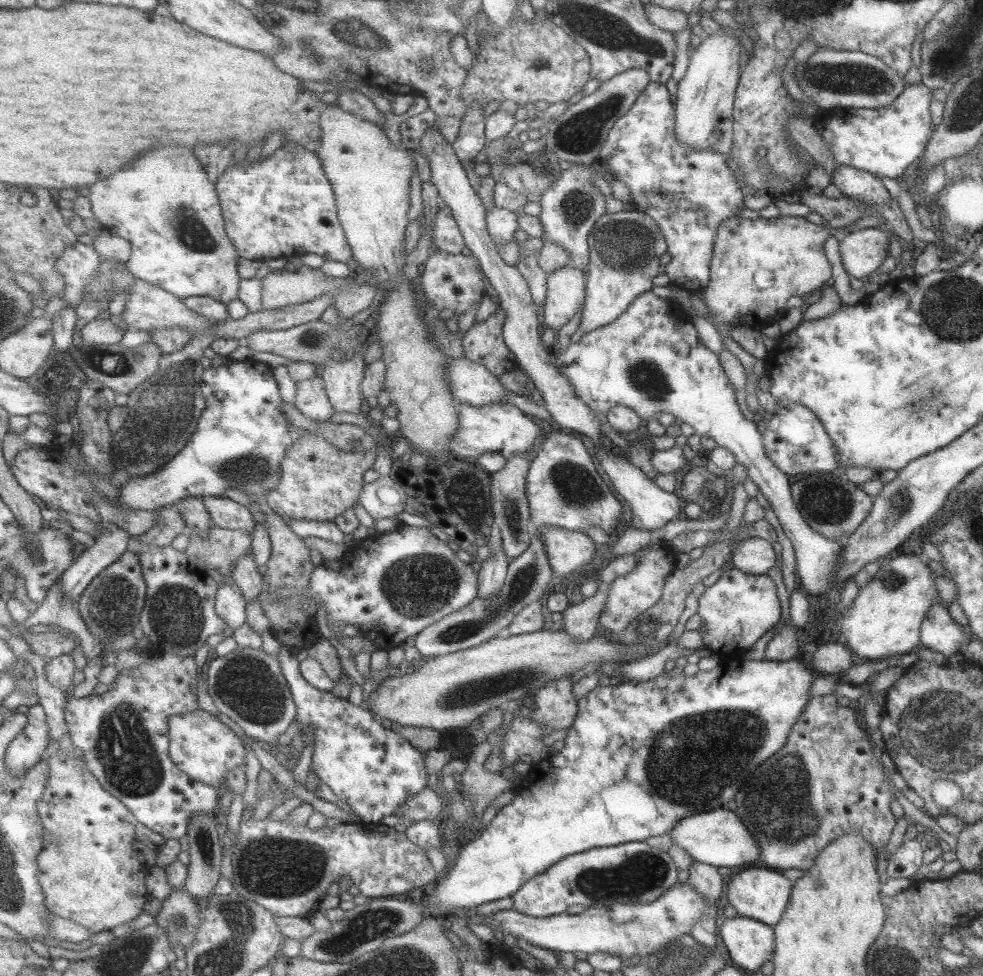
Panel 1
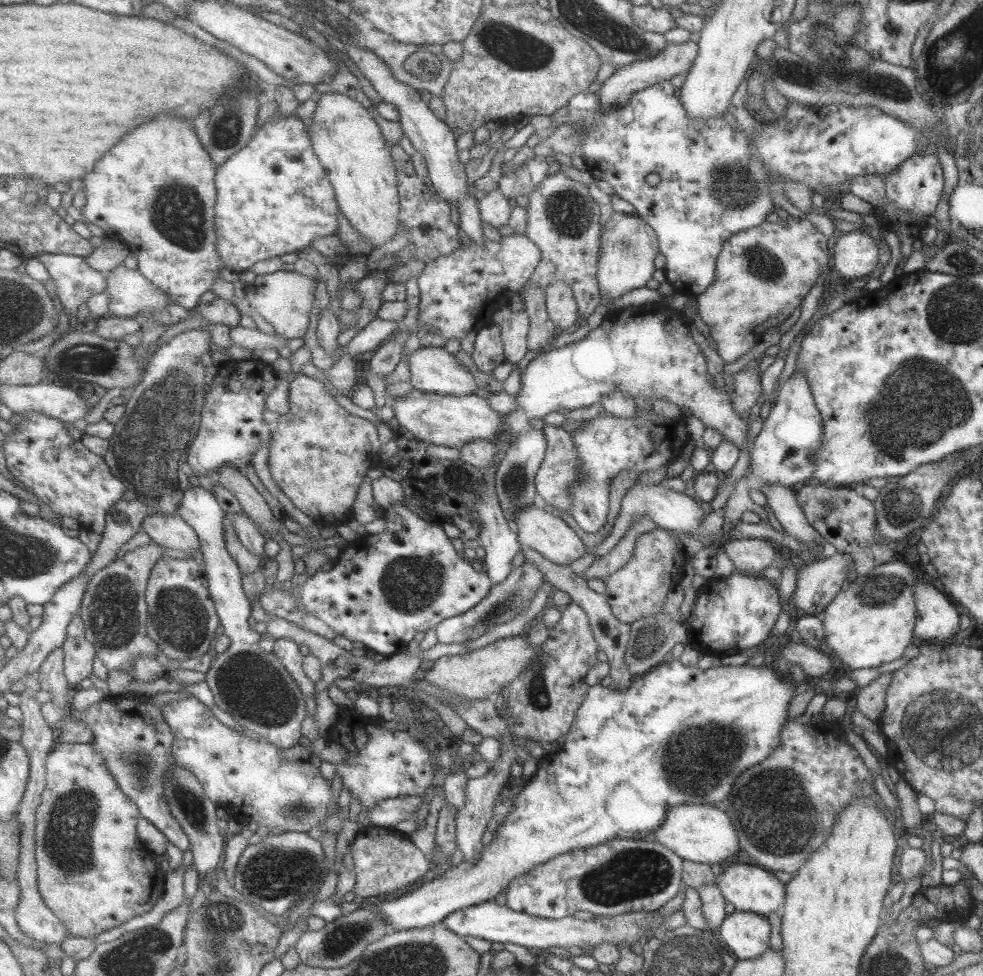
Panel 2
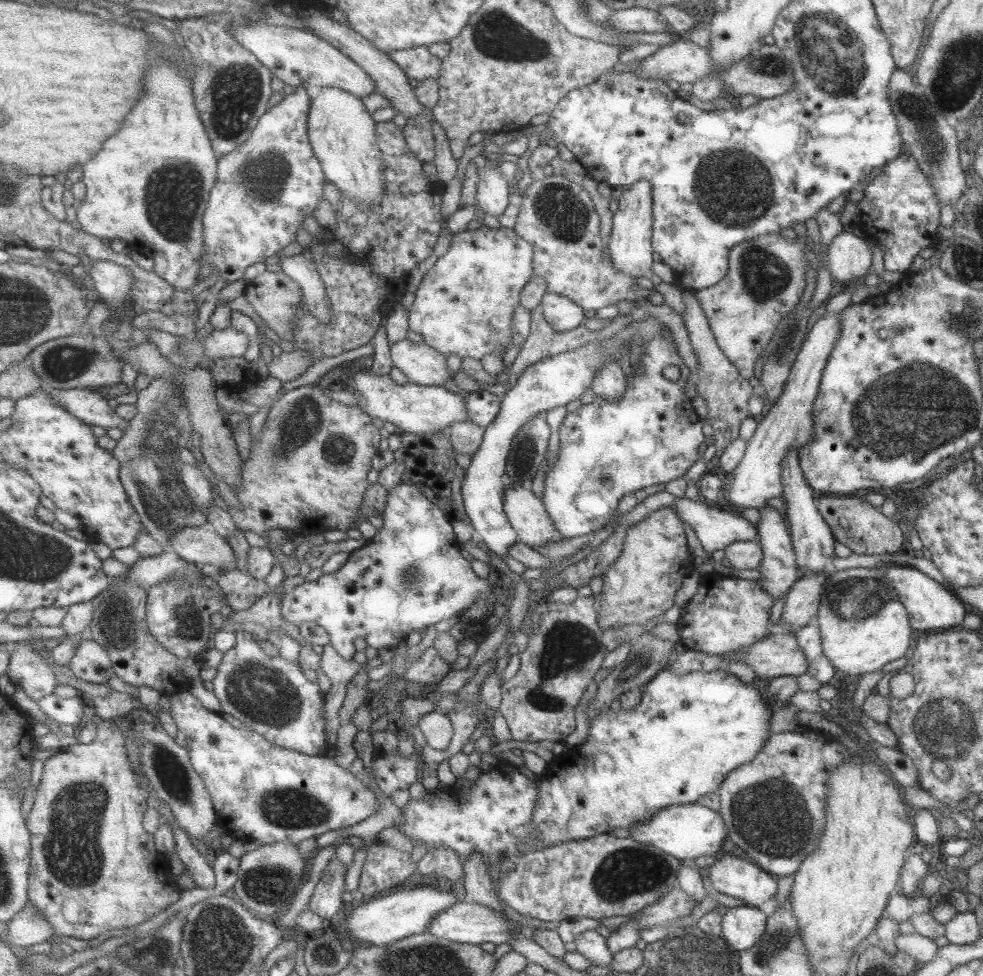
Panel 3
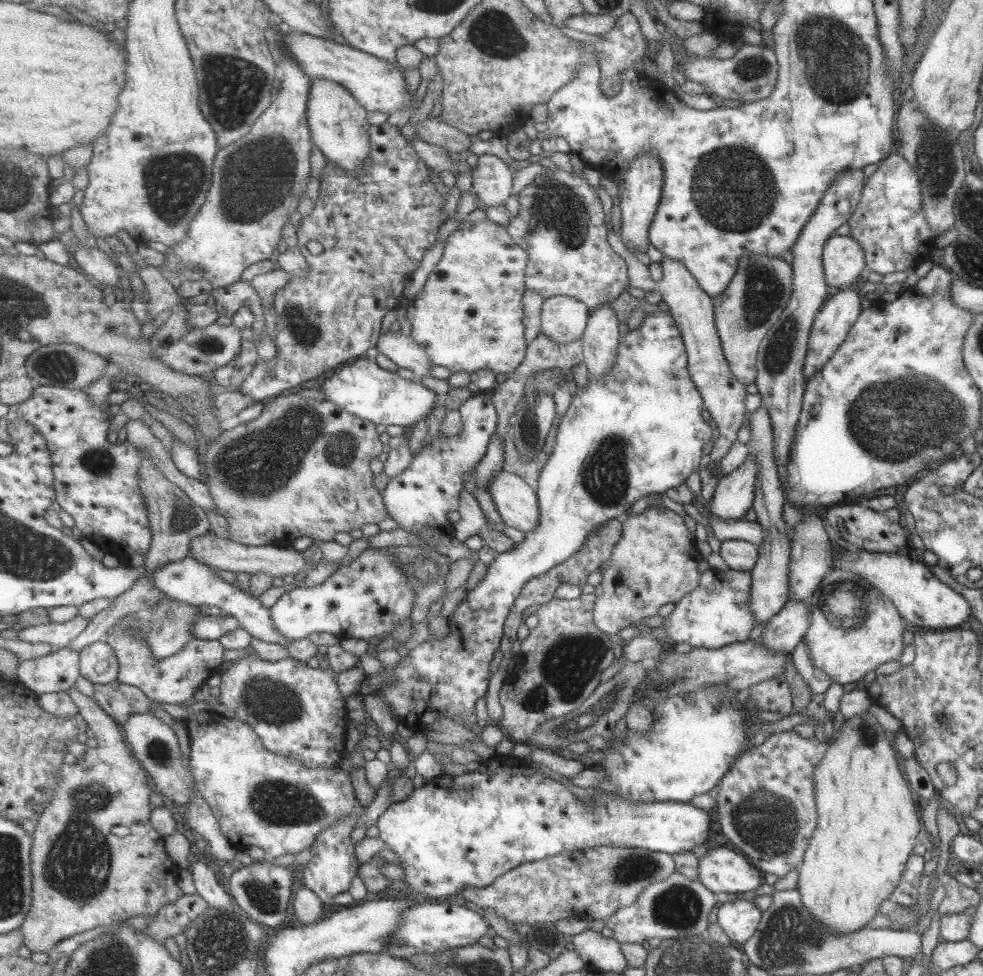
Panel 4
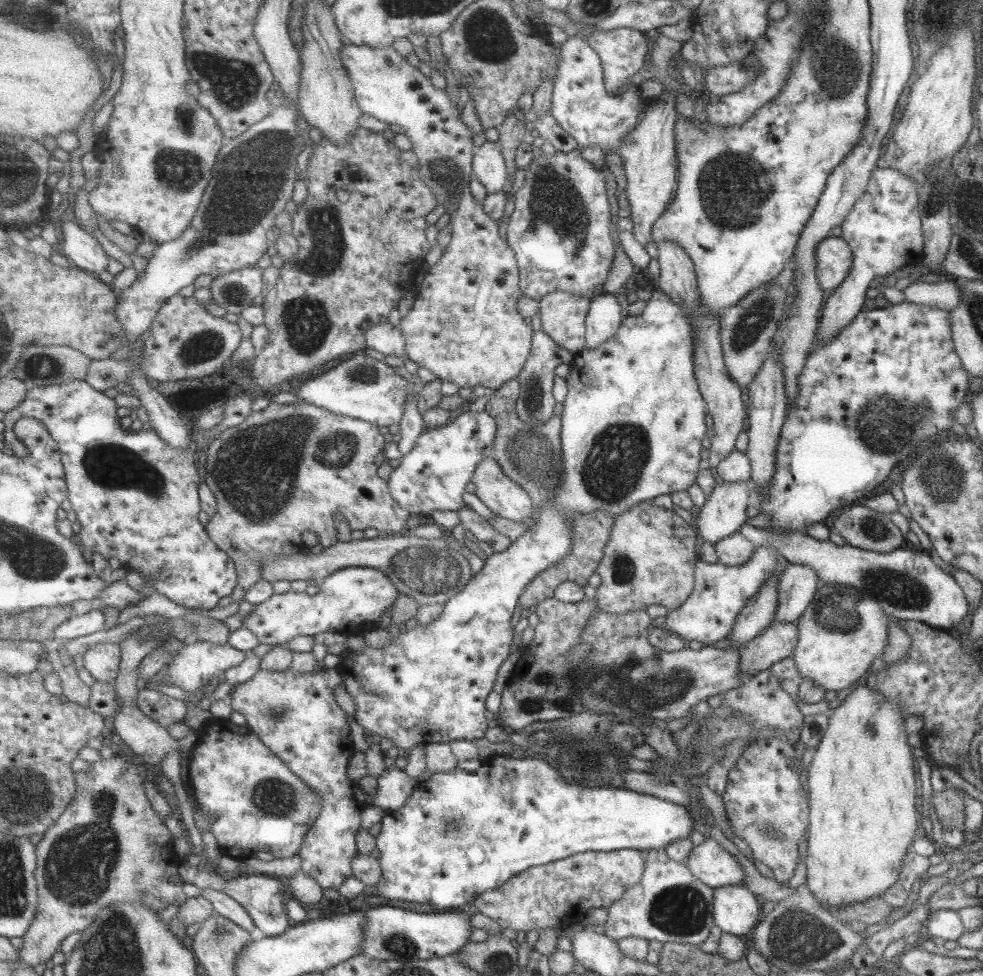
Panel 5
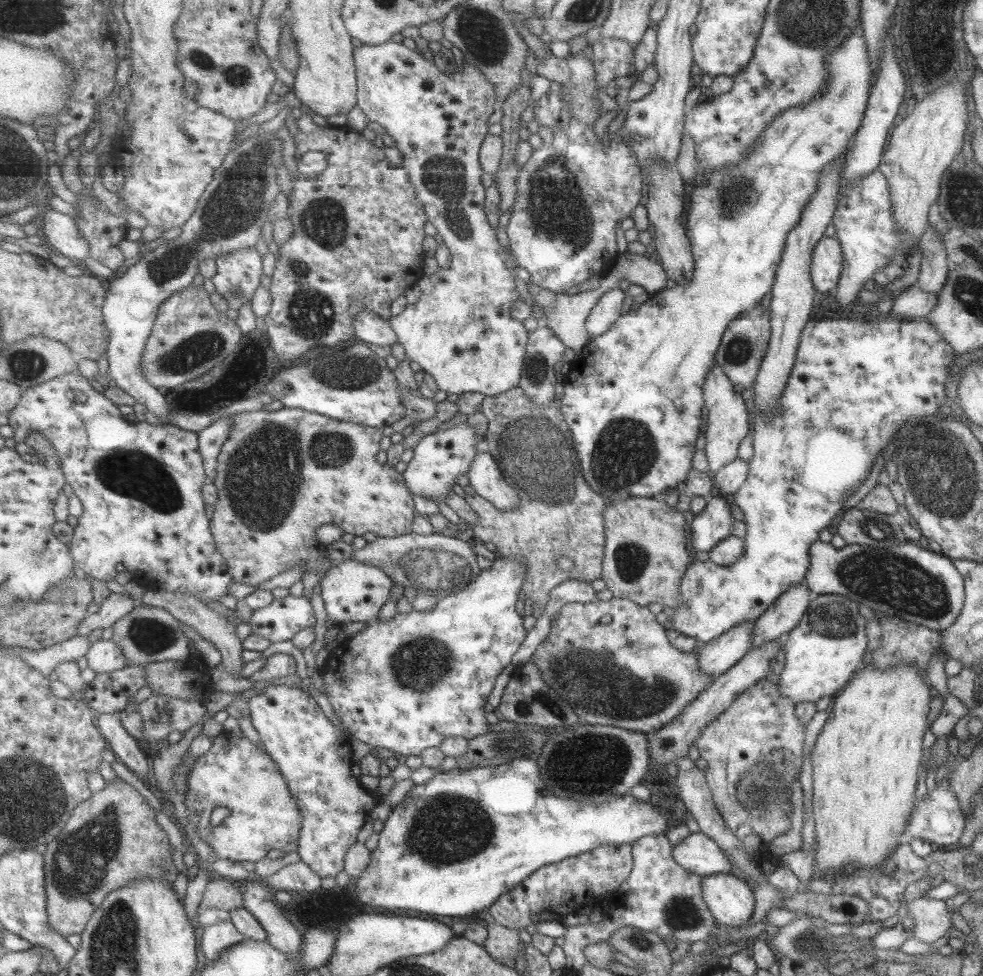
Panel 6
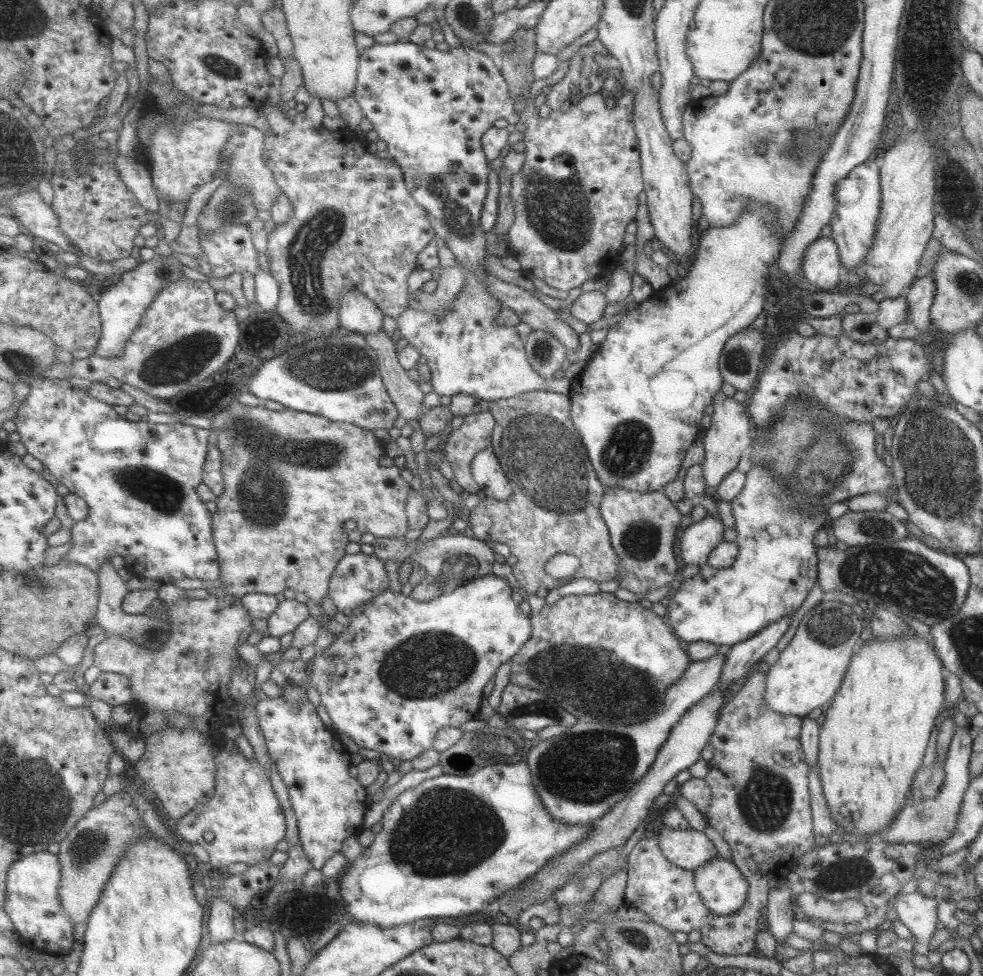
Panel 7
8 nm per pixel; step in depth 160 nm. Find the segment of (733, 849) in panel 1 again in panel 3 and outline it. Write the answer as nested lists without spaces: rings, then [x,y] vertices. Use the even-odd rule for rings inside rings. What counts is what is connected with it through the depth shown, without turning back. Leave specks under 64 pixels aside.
[[[698,803],[673,804],[656,812],[649,820],[629,828],[630,837],[643,844],[651,845],[680,861],[692,860],[699,856],[715,856],[721,848],[727,829],[718,812]]]

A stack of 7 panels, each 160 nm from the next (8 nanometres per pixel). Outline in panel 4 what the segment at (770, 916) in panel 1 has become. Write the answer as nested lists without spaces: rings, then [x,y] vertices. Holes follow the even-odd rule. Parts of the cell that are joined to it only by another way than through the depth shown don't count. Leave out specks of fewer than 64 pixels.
[[[713,847],[701,857],[698,862],[698,881],[714,894],[737,894],[737,892],[754,892],[761,886],[763,874],[758,871],[743,855],[735,848]]]

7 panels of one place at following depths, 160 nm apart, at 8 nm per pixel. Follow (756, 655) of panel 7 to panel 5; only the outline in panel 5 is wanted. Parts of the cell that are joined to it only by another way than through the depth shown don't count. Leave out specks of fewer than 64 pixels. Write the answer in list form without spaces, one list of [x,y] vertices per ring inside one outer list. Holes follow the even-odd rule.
[[[790,563],[778,579],[778,601],[773,621],[796,622],[817,590],[817,575],[807,565]]]

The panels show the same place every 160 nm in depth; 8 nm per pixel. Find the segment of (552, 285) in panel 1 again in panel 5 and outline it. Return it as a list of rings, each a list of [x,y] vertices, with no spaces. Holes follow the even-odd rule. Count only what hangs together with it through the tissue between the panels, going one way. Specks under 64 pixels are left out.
[[[555,291],[540,300],[542,330],[572,353],[585,346],[584,320],[590,300],[574,293]]]

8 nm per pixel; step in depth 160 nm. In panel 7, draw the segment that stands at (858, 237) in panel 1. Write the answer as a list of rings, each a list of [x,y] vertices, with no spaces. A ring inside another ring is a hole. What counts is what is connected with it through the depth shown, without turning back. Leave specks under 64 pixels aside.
[[[817,238],[803,254],[801,259],[802,276],[821,291],[837,289],[837,274],[841,270],[841,262],[836,245],[831,238]]]

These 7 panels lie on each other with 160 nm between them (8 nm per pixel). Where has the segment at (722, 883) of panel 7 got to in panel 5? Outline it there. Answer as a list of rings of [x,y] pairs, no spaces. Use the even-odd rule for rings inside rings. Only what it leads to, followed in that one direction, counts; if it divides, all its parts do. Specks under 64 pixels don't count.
[[[744,885],[713,889],[712,917],[722,933],[746,935],[762,917],[756,895]]]

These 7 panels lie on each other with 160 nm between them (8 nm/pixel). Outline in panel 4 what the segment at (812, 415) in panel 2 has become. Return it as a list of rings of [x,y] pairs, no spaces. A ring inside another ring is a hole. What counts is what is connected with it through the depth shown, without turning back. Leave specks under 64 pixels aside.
[[[854,286],[839,289],[836,294],[823,303],[819,313],[815,316],[810,330],[811,334],[808,336],[807,352],[802,368],[805,384],[816,372],[819,372],[819,369],[831,358],[836,348],[839,348],[861,310],[858,290]],[[747,453],[743,464],[735,468],[729,474],[723,474],[714,488],[713,496],[708,501],[710,513],[714,517],[727,520],[739,520],[744,518],[745,512],[751,508],[754,490],[758,480],[757,464],[753,462],[753,453]]]

